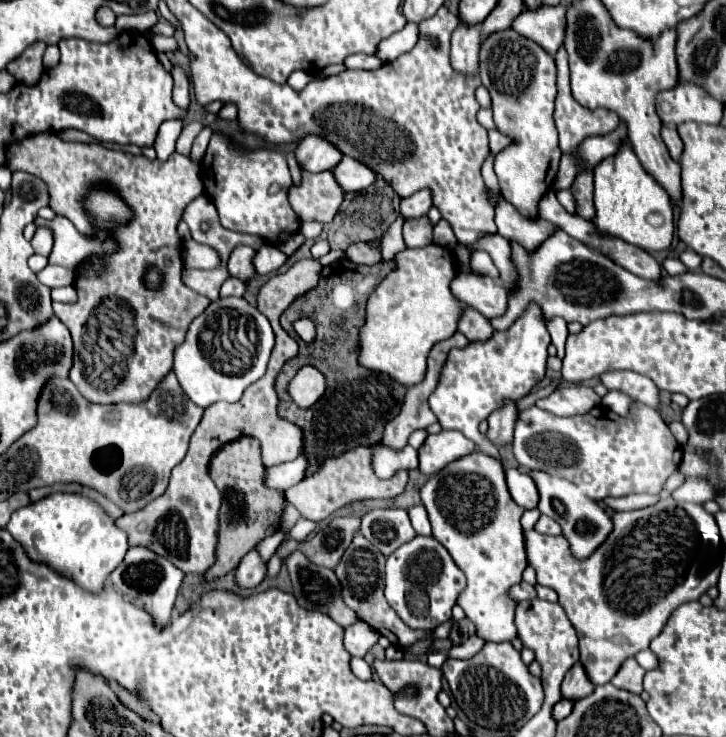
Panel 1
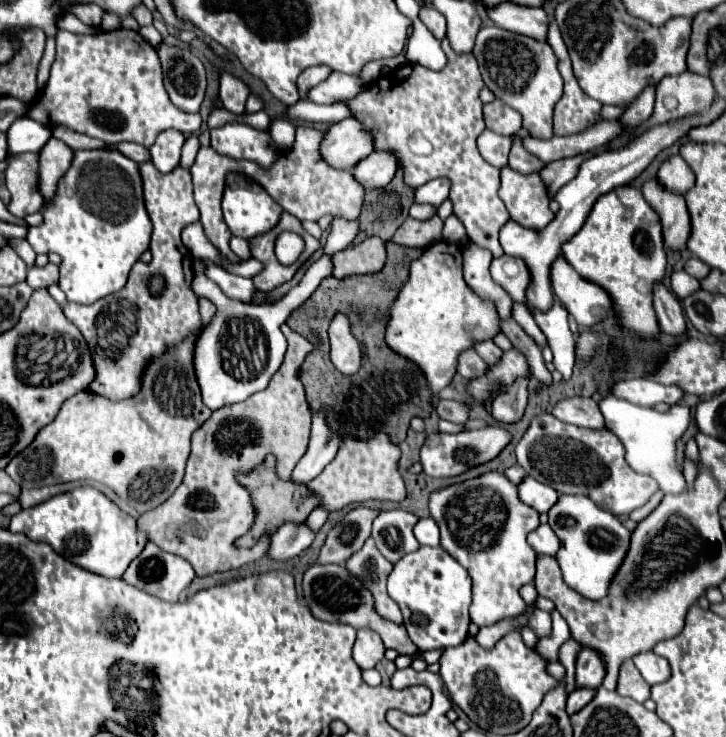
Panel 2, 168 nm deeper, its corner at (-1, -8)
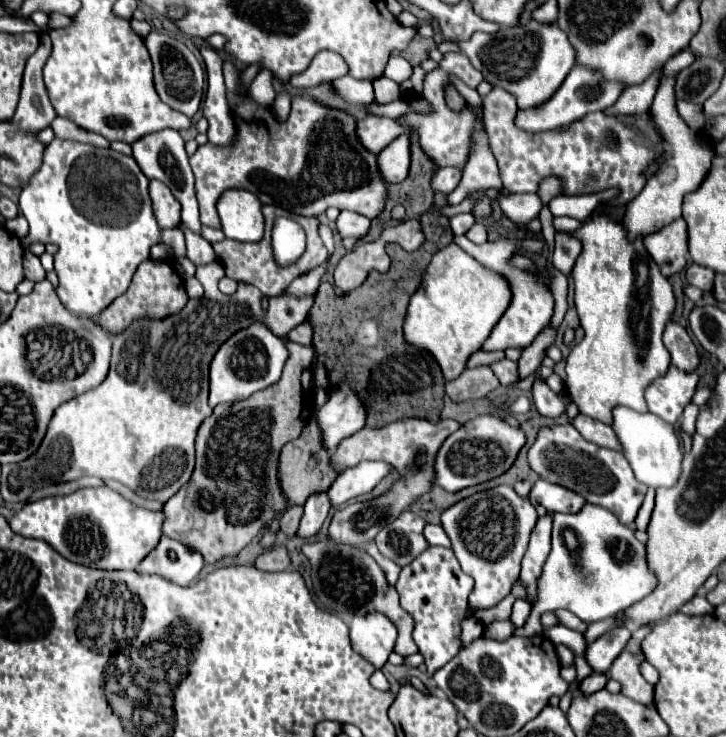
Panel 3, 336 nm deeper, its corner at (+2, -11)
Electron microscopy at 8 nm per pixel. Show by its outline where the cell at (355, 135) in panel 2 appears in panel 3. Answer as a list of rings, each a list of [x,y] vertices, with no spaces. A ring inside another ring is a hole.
[[[369,115],[357,123],[357,135],[361,143],[365,145],[365,149],[369,149],[375,155],[381,153],[393,139],[397,139],[399,135],[405,135],[407,131],[409,127],[405,127],[405,123],[389,117]]]

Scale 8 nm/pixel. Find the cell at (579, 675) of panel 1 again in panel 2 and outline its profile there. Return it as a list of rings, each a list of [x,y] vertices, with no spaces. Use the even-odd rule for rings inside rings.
[[[582,648],[576,658],[576,688],[598,690],[602,678],[604,678],[604,664],[600,656],[590,648]]]

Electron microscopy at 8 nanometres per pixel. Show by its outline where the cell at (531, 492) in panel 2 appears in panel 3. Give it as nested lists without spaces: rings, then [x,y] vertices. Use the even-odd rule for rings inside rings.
[[[539,479],[531,491],[531,503],[543,505],[549,513],[557,513],[557,511],[573,513],[573,511],[581,511],[585,499],[581,499],[581,495],[569,491],[567,487],[553,485],[547,479]]]

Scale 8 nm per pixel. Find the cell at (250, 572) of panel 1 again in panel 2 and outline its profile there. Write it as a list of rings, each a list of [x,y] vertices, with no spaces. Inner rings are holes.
[[[304,524],[300,526],[282,526],[280,532],[276,532],[270,540],[270,546],[268,546],[268,552],[266,556],[270,560],[280,560],[280,562],[286,562],[294,556],[298,556],[302,550],[306,550],[314,540],[314,532],[308,530]]]

